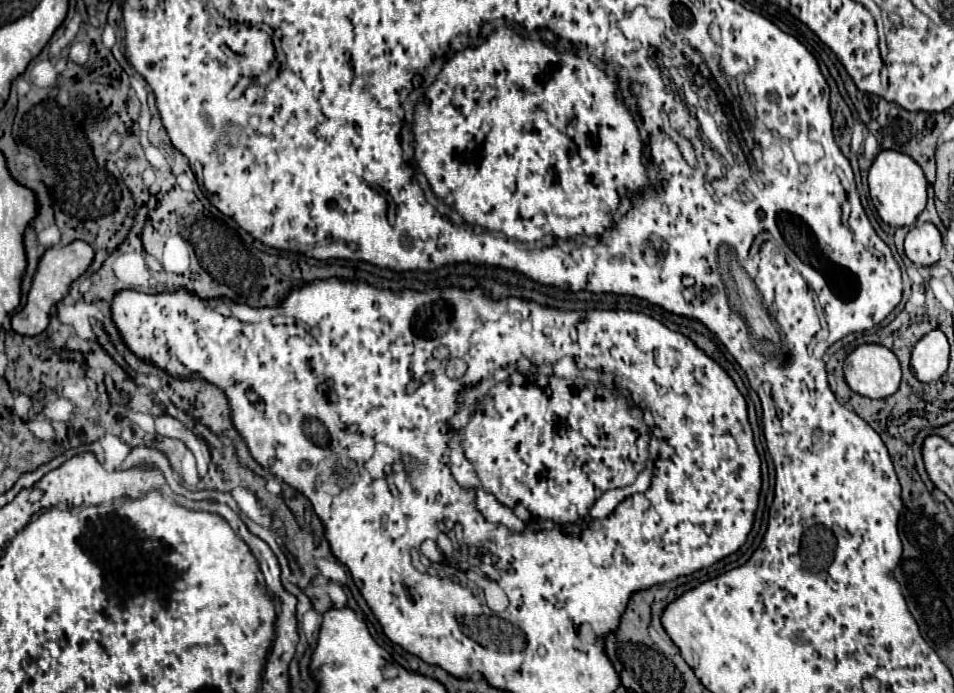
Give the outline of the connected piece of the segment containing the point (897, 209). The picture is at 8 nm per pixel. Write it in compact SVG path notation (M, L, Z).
M882 150L868 172L870 184L870 198L876 206L880 218L890 226L910 226L918 218L918 214L926 208L926 176L922 168L904 152L896 150Z

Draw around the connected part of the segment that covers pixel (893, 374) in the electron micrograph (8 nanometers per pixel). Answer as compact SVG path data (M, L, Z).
M862 344L844 362L848 386L860 396L886 398L900 386L900 362L882 344Z

